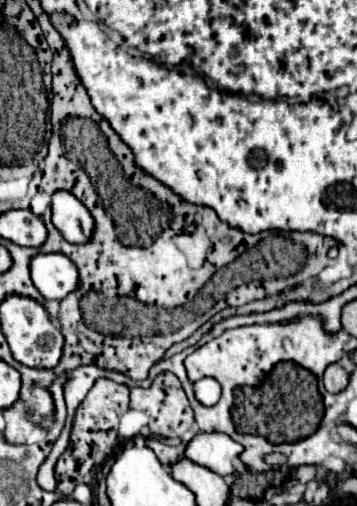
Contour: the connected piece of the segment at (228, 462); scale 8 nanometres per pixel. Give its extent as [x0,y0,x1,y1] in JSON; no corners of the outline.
[184,433,242,475]

